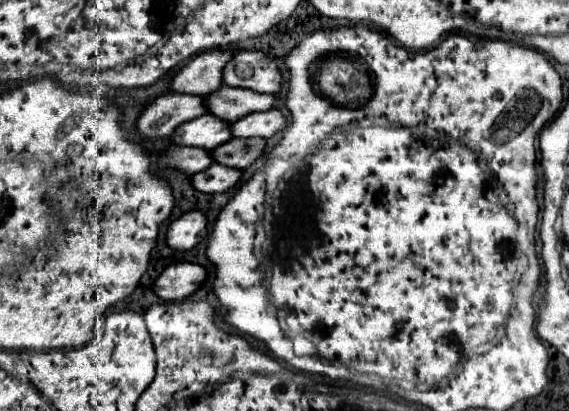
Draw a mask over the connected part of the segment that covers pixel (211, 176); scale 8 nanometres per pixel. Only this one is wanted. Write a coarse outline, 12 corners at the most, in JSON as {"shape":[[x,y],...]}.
{"shape":[[212,164],[192,174],[194,190],[226,192],[240,180],[240,170]]}

